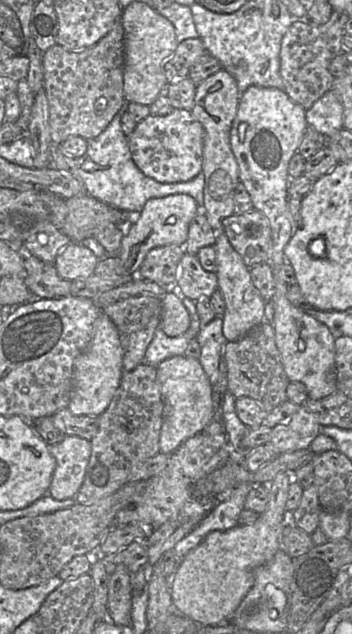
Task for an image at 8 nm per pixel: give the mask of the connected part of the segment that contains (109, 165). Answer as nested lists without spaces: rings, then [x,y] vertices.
[[[129,102],[124,103],[106,129],[97,137],[87,140],[87,150],[83,156],[75,159],[77,179],[84,185],[86,192],[111,207],[129,213],[139,214],[147,200],[162,198],[173,194],[187,194],[193,197],[199,207],[204,206],[205,176],[200,172],[187,182],[160,183],[146,175],[136,166],[128,147],[127,137],[121,128],[121,118],[128,111]]]

